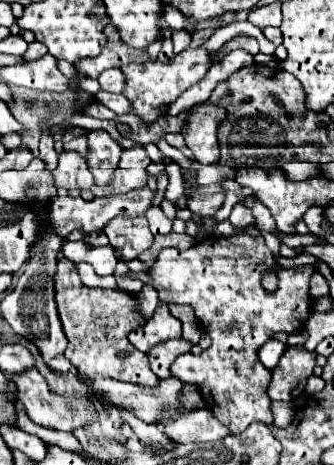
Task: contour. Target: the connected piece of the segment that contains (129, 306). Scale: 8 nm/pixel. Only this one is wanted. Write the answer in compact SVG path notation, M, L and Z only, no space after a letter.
M68 259L58 261L58 271L54 277L56 303L64 333L68 337L66 357L84 377L110 377L128 383L140 383L154 387L158 377L150 369L148 355L138 351L130 341L128 333L146 323L144 315L138 309L138 299L120 289L92 289L80 281L76 267Z

